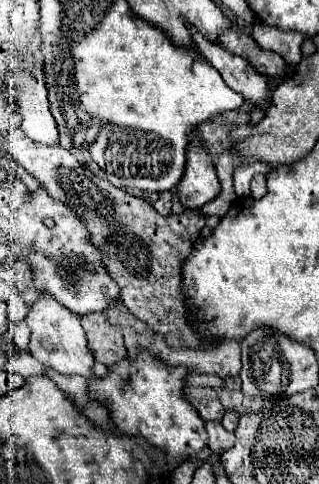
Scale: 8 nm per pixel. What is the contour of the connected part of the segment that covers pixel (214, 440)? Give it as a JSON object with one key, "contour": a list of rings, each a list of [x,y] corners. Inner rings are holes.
{"contour":[[[208,421],[206,423],[206,431],[210,435],[208,439],[208,449],[212,449],[212,453],[220,453],[224,449],[230,449],[236,441],[234,433],[226,431],[218,421]]]}

